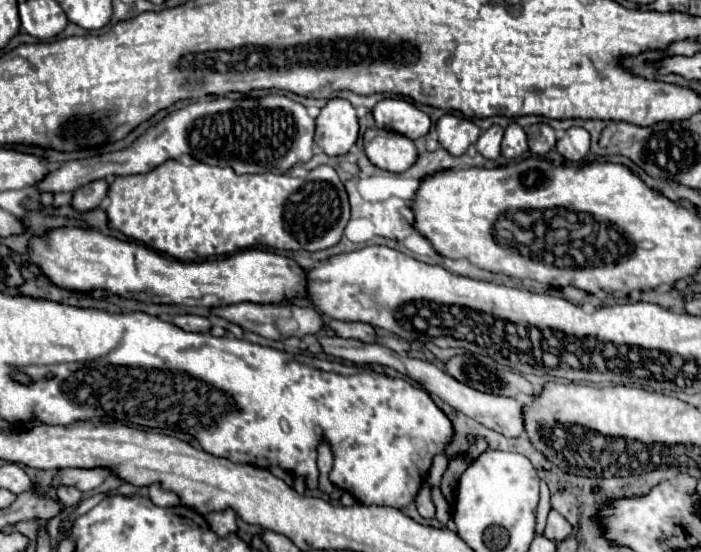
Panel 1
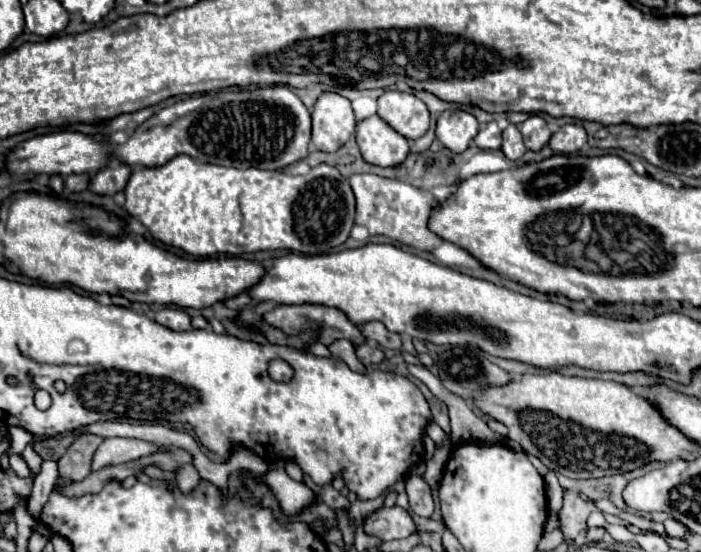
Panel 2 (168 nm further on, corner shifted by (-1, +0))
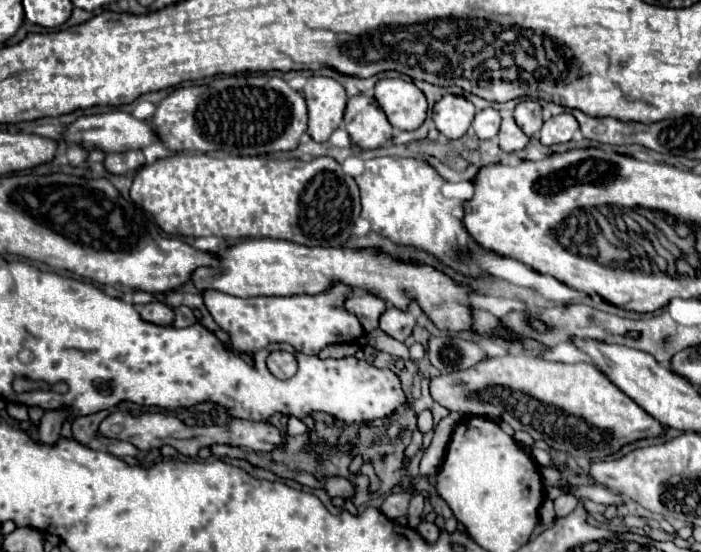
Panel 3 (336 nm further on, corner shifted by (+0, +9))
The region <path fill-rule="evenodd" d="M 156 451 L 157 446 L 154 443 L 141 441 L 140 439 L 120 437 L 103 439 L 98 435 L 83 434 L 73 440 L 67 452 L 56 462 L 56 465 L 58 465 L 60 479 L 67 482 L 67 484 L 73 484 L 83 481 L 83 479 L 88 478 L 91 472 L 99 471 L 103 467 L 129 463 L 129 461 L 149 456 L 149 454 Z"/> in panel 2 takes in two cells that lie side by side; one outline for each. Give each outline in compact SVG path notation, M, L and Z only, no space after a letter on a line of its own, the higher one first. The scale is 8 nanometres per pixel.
M79 435L67 452L56 462L58 465L58 475L67 484L83 481L91 474L91 461L97 447L103 442L98 435Z
M120 437L107 438L97 447L93 455L91 472L99 471L103 467L129 463L156 451L157 446L148 441Z

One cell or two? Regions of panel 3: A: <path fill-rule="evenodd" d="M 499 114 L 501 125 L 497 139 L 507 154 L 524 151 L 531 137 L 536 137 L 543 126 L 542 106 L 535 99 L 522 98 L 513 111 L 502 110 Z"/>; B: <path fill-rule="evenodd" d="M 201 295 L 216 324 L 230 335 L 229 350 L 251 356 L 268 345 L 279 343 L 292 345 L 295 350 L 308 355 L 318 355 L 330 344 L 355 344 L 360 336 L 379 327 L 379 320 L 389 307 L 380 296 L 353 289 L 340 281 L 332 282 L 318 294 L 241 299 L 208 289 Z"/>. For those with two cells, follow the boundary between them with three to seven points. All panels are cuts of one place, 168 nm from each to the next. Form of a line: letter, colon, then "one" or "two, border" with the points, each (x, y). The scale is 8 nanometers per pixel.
A: two, border (513, 111), (513, 120), (530, 137)
B: two, border (353, 289), (346, 296), (344, 306), (356, 316), (365, 332)

